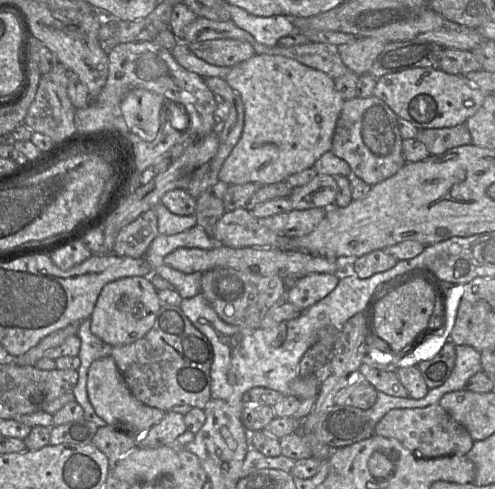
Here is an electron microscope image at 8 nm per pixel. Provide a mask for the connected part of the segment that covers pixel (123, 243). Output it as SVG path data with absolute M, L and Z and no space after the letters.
M150 209L120 230L111 254L143 258L158 235L157 214L154 209Z

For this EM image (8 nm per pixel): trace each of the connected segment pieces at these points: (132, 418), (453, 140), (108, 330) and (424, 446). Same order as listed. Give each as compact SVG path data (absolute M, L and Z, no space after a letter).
M111 356L91 363L87 373L86 389L89 402L95 413L108 425L112 425L116 431L136 439L137 445L138 439L152 426L159 423L166 413L143 404L133 396Z
M465 124L450 128L422 129L419 130L417 139L432 156L443 155L456 147L472 145L472 137Z
M145 276L126 277L110 282L101 290L89 317L90 330L113 347L131 344L144 337L152 328L161 306L158 290Z
M439 403L426 407L391 409L375 425L374 433L397 439L418 458L436 458L453 454L467 455L474 443L467 429Z

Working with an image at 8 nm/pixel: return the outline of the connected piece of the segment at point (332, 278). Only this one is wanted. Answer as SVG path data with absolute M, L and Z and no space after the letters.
M320 273L300 278L288 292L288 301L306 310L327 297L339 284L342 274Z

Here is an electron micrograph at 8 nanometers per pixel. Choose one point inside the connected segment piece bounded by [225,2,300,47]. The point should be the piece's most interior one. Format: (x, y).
(268, 31)

